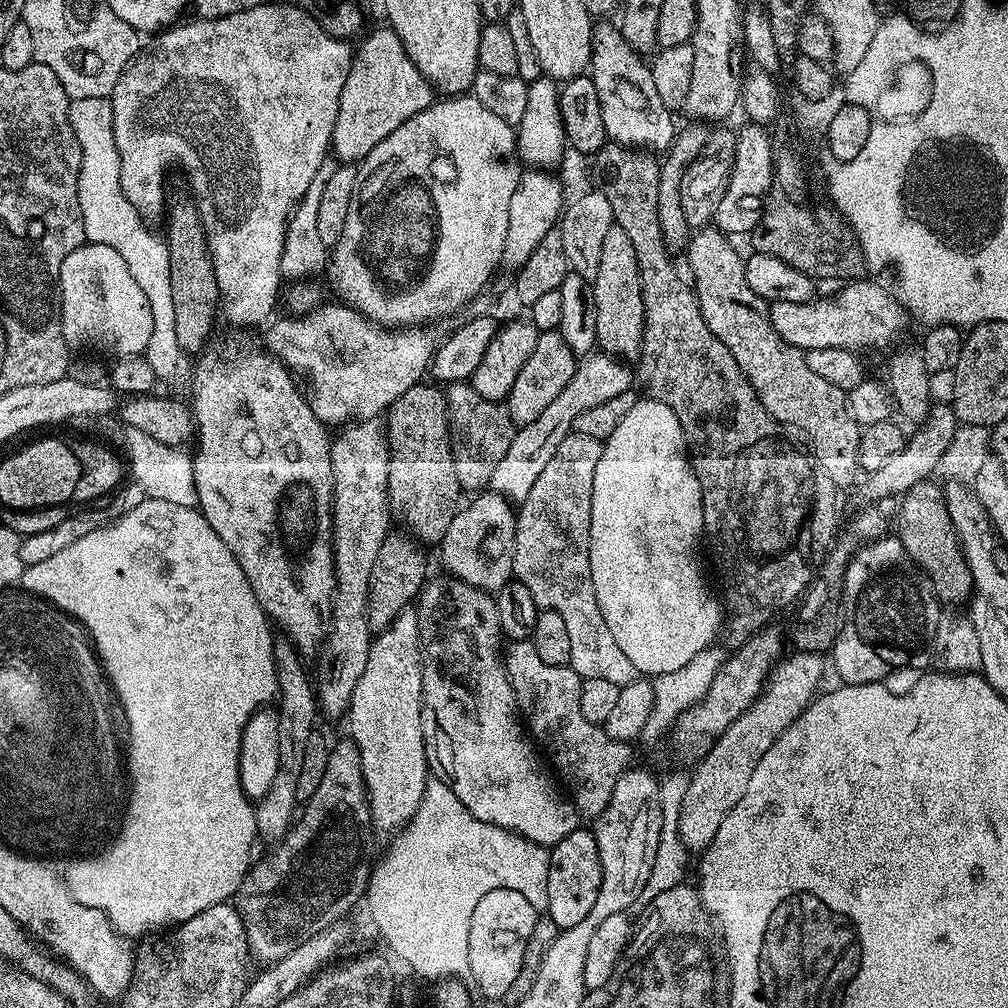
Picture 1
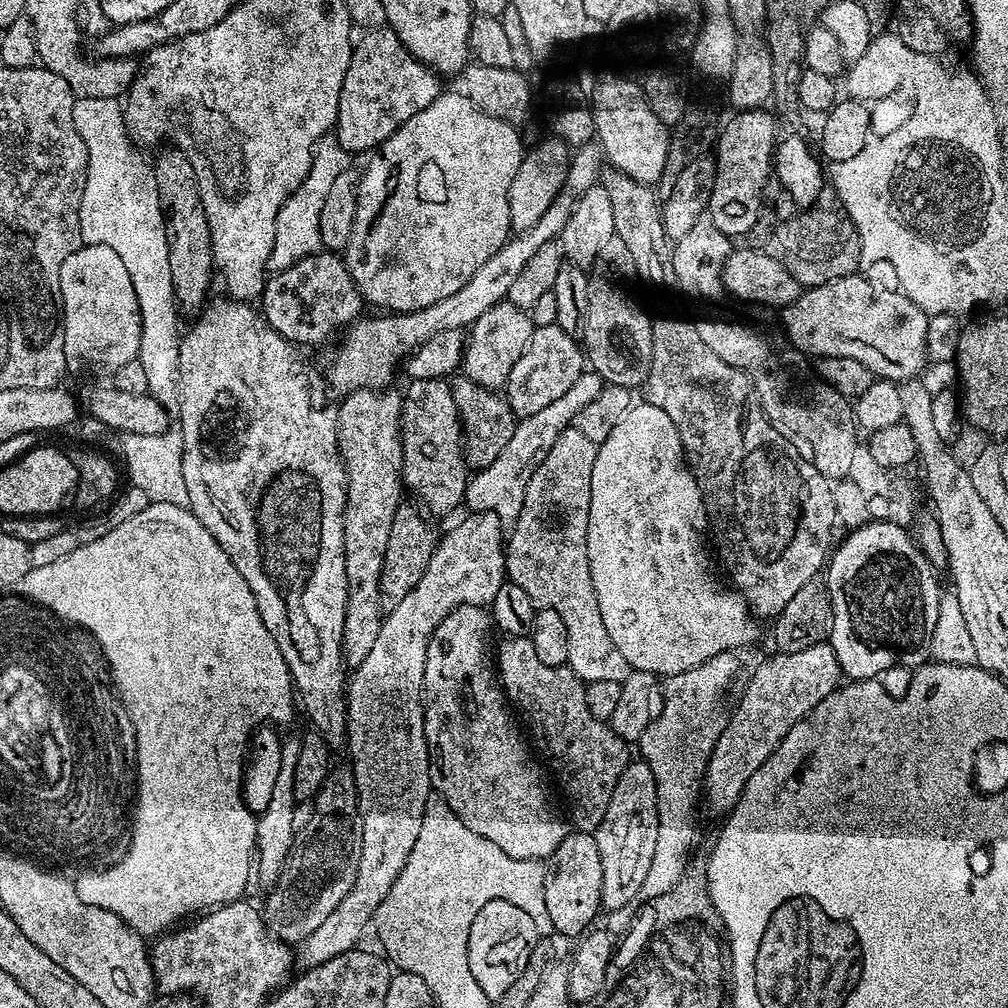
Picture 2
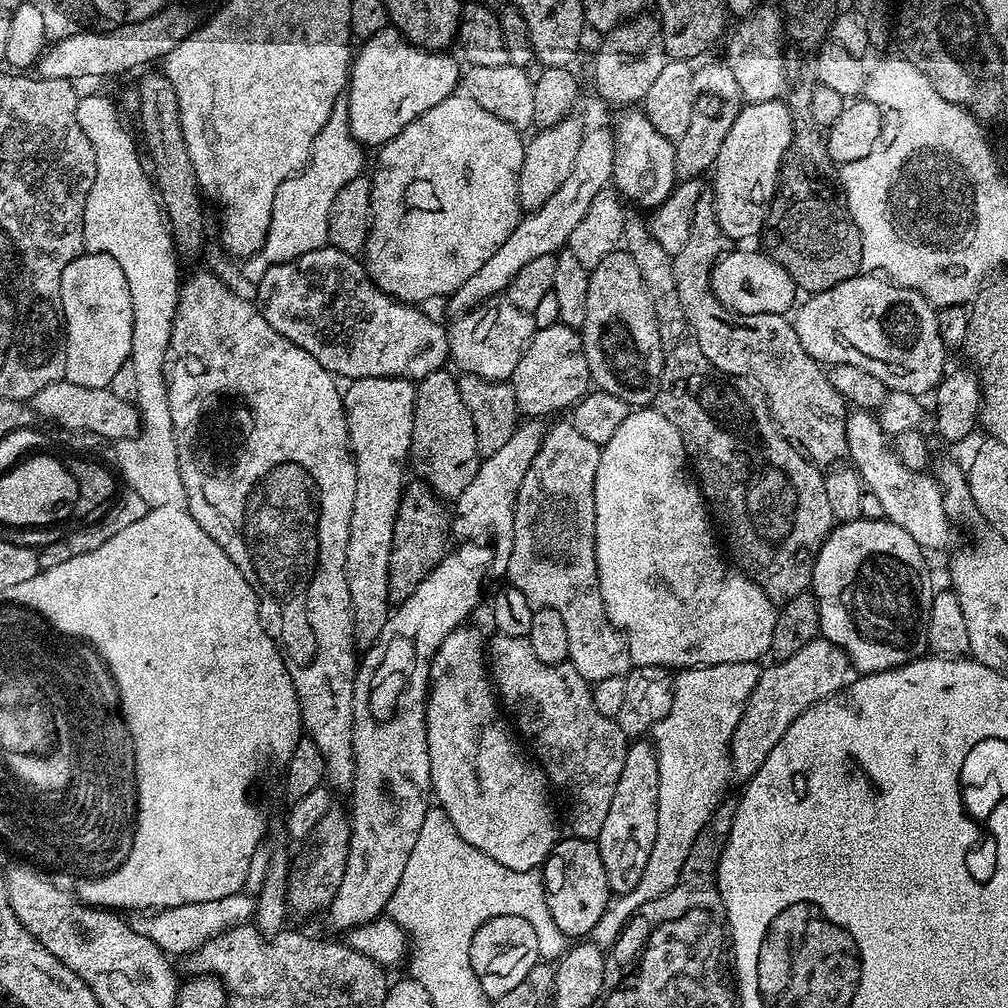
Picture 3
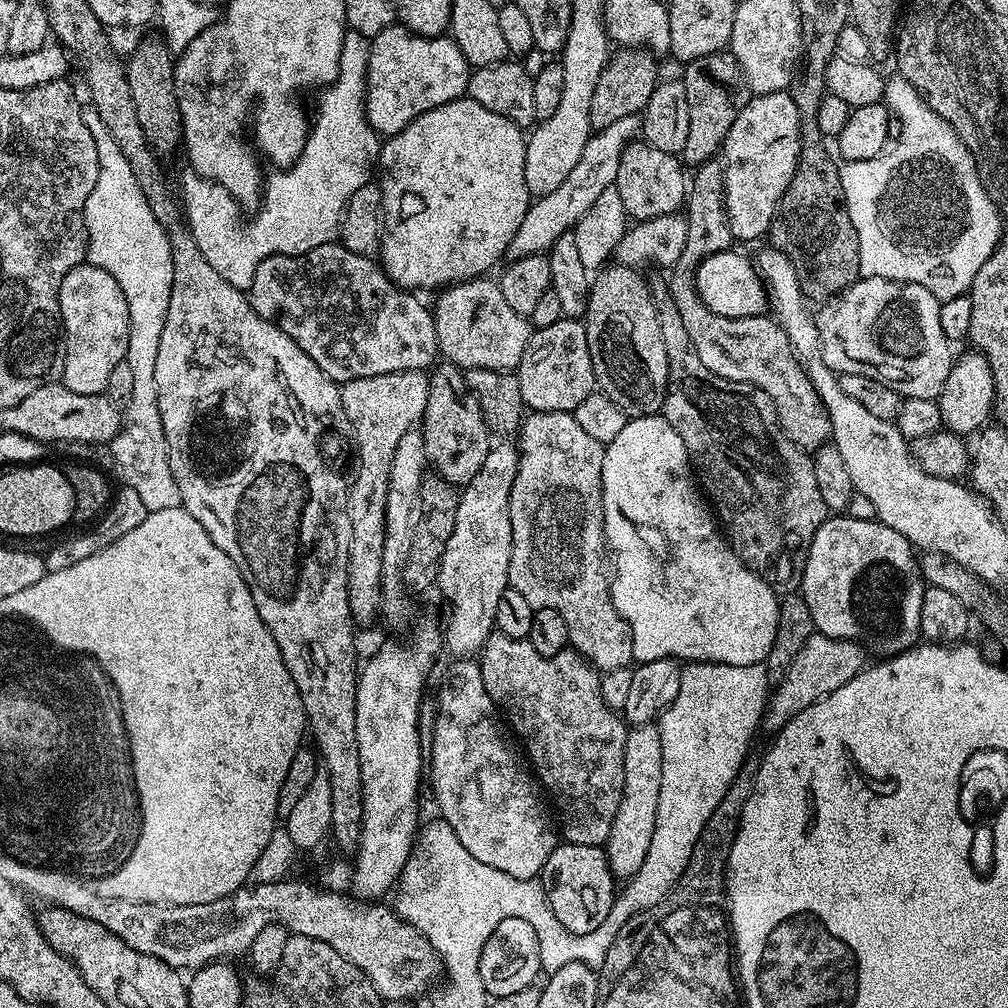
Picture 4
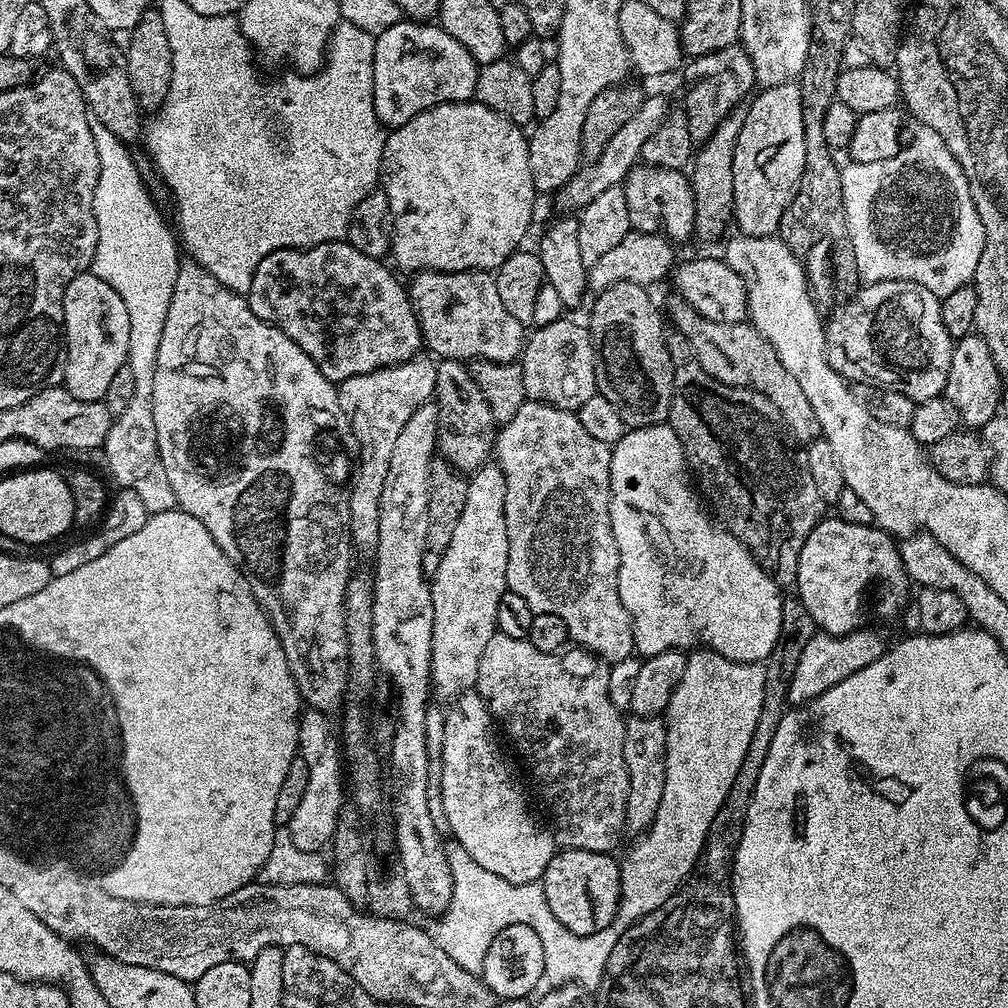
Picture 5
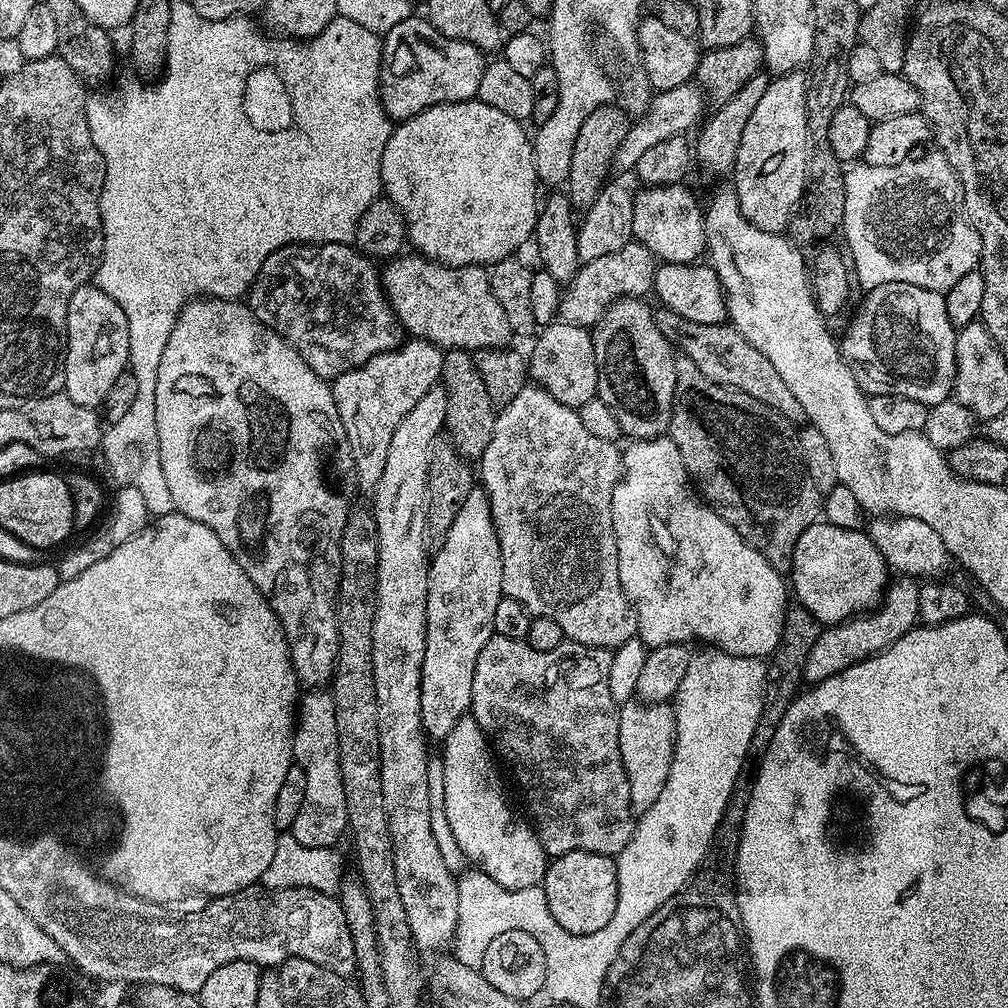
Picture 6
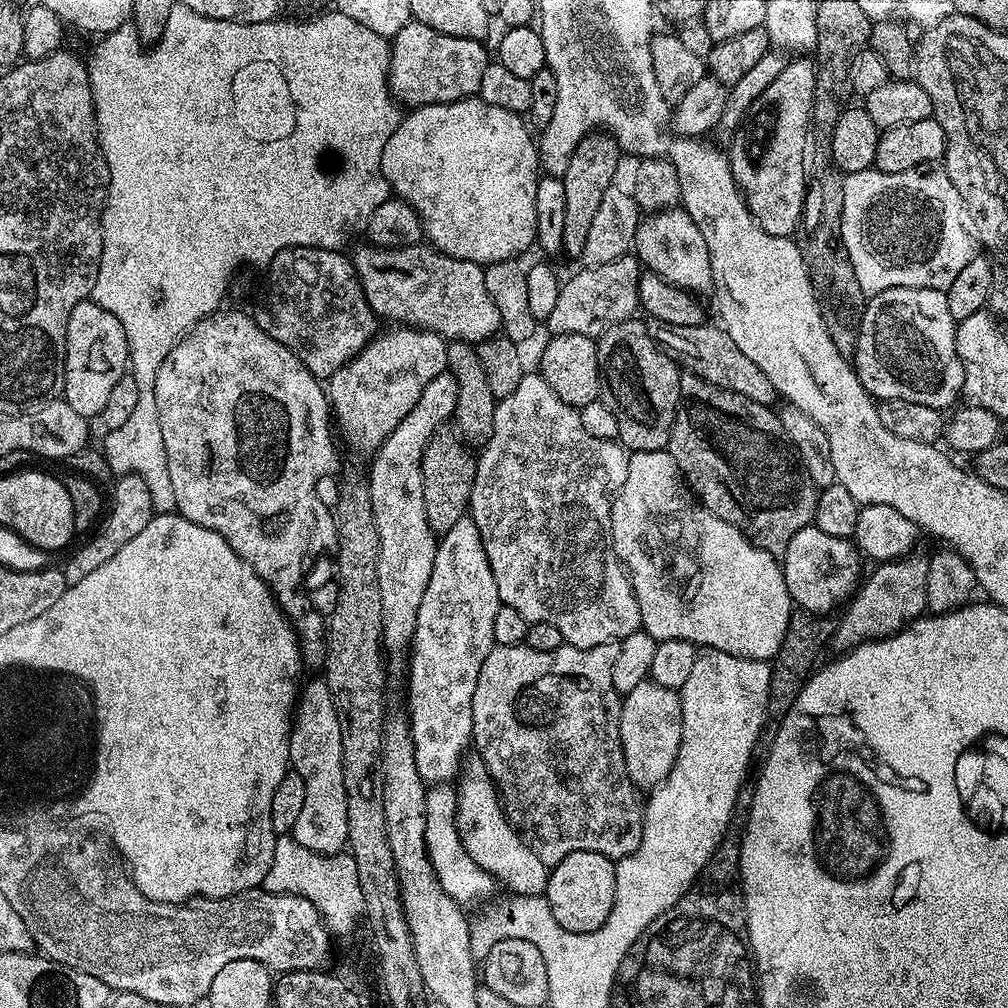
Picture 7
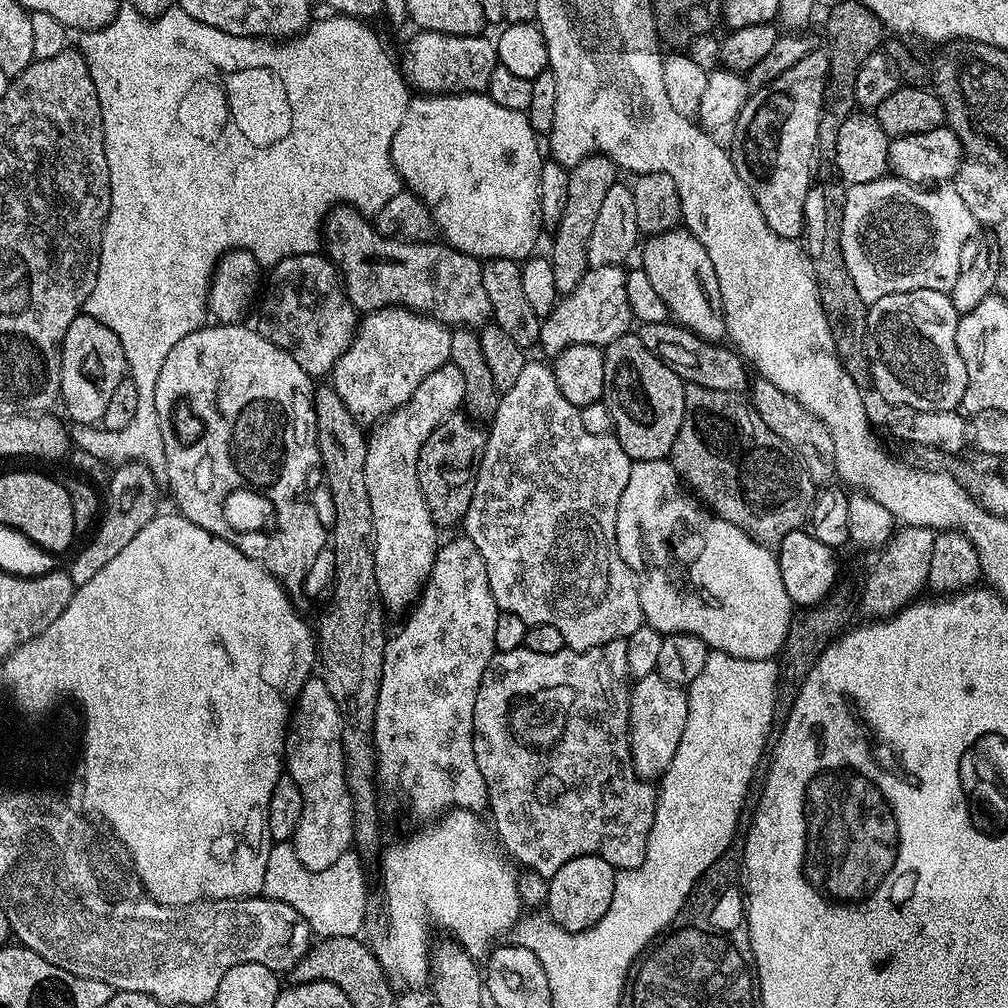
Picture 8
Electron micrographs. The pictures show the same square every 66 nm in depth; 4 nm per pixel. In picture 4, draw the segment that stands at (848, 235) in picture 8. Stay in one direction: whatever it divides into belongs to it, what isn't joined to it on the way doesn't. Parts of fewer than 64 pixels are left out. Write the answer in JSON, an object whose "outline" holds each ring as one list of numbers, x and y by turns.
{"outline":[[894,92,894,94,890,94,890,102,892,100,896,100,896,108,891,112,891,115,895,119,900,119,900,141,897,144,895,141,883,154,869,160,849,160,839,165,844,209,848,211,850,222,858,234,860,274,861,277,877,276,887,280,897,280,899,284,926,286,926,290,930,290,930,294,934,294,934,298,941,302,950,298,958,298,971,289,978,270,982,270,982,262,986,262,986,258,990,258,990,254,994,254,994,250,1000,247,1002,217,995,202,992,201,992,197,988,195,983,180,980,178,978,161,974,159,970,154,970,150,961,142,960,135,942,117,934,114,934,110,926,103,923,96,918,97,917,100,912,100,906,92]]}

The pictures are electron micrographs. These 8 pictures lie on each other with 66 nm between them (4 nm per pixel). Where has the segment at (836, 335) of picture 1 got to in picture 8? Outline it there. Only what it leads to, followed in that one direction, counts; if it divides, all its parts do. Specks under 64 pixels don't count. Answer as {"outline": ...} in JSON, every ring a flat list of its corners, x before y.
{"outline":[[910,290,902,294,886,294,886,298,878,298,871,301,868,310,868,334,866,343,868,345,868,361,872,371,872,388,882,399,885,405,891,406,901,404,902,406,914,406,914,410,956,410,960,408,962,398,966,394,966,362,962,362,962,354,958,354,958,342,956,331,961,313,954,310,954,302,951,295,938,290]]}

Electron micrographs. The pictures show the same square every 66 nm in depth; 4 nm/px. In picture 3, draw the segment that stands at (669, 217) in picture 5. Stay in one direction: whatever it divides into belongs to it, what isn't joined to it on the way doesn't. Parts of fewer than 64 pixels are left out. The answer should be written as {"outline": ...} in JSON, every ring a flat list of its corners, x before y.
{"outline":[[643,110,624,112,611,125,614,138,614,170,611,183,625,201,633,200,647,210,655,210,678,183,676,145,667,140,650,122]]}

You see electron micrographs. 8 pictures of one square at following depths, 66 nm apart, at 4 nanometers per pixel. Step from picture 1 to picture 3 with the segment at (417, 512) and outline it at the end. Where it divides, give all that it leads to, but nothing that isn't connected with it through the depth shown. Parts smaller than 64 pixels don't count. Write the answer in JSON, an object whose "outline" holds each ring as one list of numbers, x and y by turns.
{"outline":[[441,370,434,374,426,374,416,384,416,405,414,406,414,430,412,431,411,463,416,464,415,475,425,480,434,489,437,496,448,502,455,502,474,482,474,474,480,469,480,447,478,446,478,434,474,430,474,418,470,418,470,410,466,408,466,402,462,402,462,394,458,390,458,382,453,373]]}

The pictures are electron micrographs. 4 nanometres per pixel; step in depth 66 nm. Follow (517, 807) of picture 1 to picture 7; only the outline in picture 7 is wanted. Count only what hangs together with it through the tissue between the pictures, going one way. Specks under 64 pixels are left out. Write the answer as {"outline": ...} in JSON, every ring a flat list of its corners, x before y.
{"outline":[[476,754,463,761,456,789,456,829,462,838,466,854,489,872,495,881,505,884,509,893,517,896,544,896,548,891,549,865,532,852,528,841,521,836,505,816,496,784]]}

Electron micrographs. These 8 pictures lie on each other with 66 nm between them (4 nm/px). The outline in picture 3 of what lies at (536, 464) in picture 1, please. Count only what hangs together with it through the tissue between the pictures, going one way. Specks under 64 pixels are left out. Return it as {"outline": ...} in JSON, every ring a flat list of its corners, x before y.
{"outline":[[528,418,517,424,514,435,500,449,481,459,478,474,474,474,474,482,470,482,470,486,466,486,466,490,462,490,462,494,454,502,454,519,450,528,455,535,456,532,460,535,461,541,472,542,477,538,488,538,484,536,496,539,490,565,493,573,507,573,518,490,522,486,522,478,526,478,526,470,530,470,530,462,534,462,534,454,538,454,542,446,545,431,545,421,540,418]]}

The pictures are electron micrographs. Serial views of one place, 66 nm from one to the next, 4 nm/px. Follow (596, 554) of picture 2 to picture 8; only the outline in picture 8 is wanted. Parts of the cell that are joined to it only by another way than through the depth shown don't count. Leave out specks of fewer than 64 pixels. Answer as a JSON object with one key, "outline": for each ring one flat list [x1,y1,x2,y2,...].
{"outline":[[671,459,638,460,633,463,630,470,630,478,626,481,626,490,622,490,622,498,618,502,616,541,618,542,618,550,622,554,622,558,630,566,630,570,636,575,637,584,640,585,642,614,647,627,658,630,661,634,678,634,679,632,682,634,694,634,698,638,702,638,702,642,706,642,709,649,725,652,734,658,771,660,779,657,780,650,784,646,786,630,790,626,794,605,791,598,786,594,786,586,782,586,782,570,780,569,777,553,769,545,760,544,758,541,752,540,742,530,738,530,738,526,726,522,720,516,709,511,707,507,697,503,686,491,685,485,676,473,676,468,672,465]]}

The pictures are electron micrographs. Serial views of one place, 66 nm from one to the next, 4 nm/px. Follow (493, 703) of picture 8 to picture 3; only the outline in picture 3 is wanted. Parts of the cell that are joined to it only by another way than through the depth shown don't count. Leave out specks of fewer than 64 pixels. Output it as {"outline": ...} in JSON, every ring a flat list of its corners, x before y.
{"outline":[[499,634,493,637,487,645,486,656,490,661,490,676,501,705,509,717,516,716,515,727,526,744,528,739,527,747,544,769,551,787,555,791,557,788,564,795,564,804,568,807,568,824,572,827,571,835,581,836,584,840,595,840,602,830,602,822,606,822,606,813,614,799,614,786,618,786,618,778,622,775,622,766,626,766,628,737,613,717,601,714,598,706,594,706,592,684,584,680,582,674,572,668,571,663,541,662,534,650,530,650,530,642,525,637]]}

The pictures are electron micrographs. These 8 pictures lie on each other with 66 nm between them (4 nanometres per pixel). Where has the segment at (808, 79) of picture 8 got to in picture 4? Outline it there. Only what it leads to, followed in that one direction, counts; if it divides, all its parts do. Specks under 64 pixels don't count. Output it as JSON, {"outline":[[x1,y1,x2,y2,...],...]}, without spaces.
{"outline":[[787,91,753,95,748,105,734,118,730,134,724,140,722,163,724,166,724,201,728,211,728,221,733,237,740,240,756,240,759,236,767,237,778,213,782,201,789,195,792,182,796,178,796,167,800,164,800,115,794,98]]}

